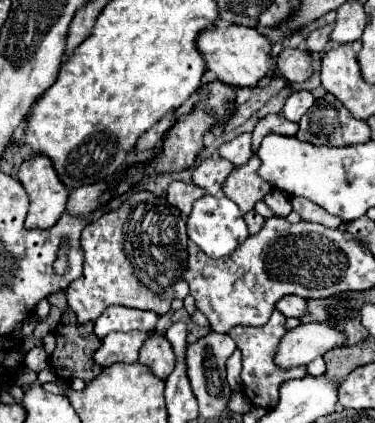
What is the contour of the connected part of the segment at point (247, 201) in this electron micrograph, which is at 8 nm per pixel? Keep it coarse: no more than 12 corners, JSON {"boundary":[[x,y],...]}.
{"boundary":[[259,157],[235,167],[223,193],[243,215],[271,191],[257,175]]}

